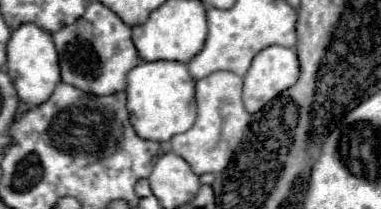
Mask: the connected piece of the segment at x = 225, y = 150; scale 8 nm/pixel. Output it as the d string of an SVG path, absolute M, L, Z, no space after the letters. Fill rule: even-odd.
M215 72L207 78L197 80L197 120L187 132L173 136L171 146L173 152L185 158L191 170L199 176L207 172L219 174L221 170L225 170L233 156L233 150L237 148L245 128L249 126L251 116L241 102L241 86L241 76L233 72Z

